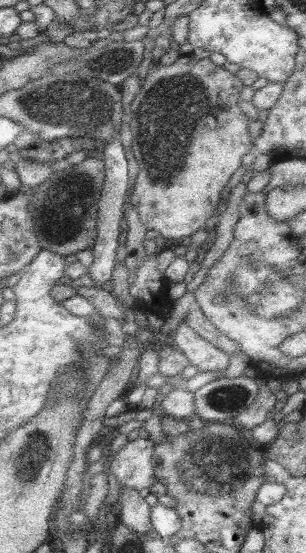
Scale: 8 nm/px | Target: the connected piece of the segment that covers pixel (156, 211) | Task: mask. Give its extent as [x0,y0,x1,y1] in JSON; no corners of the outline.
[129,54,255,239]

